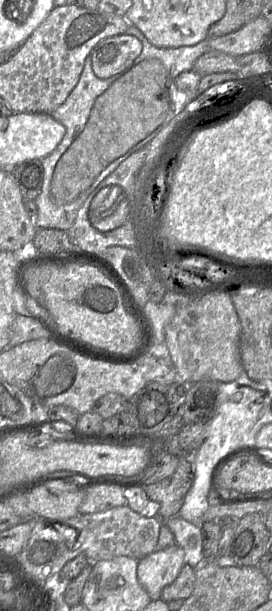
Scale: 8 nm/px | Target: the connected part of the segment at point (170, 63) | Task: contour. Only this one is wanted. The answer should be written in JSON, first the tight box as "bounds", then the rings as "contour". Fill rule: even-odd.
{"bounds":[34,25,211,231],"contour":[[[129,25],[125,34],[136,37],[142,43],[142,51],[132,65],[108,79],[99,79],[93,73],[89,54],[85,59],[78,83],[66,100],[50,114],[65,127],[65,135],[55,150],[41,159],[44,177],[41,191],[34,200],[38,210],[35,218],[36,228],[55,228],[68,231],[89,194],[122,161],[133,152],[146,147],[192,101],[176,87],[175,79],[180,73],[192,70],[195,61],[211,50],[208,39],[193,46],[158,48],[152,45],[134,25]]]}

